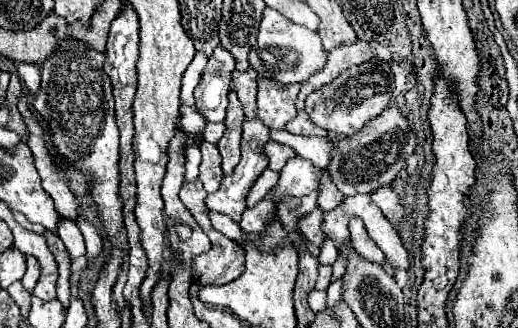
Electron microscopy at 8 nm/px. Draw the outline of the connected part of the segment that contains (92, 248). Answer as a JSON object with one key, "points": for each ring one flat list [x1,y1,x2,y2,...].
{"points":[[83,219,77,221,77,225,79,225,79,229,81,229,83,237,85,237,85,245,87,245,85,257,87,257,87,259,95,259,97,253,101,251,101,247,103,247,103,241,101,241,101,237,99,237,95,225,91,225,91,223,83,221]]}

